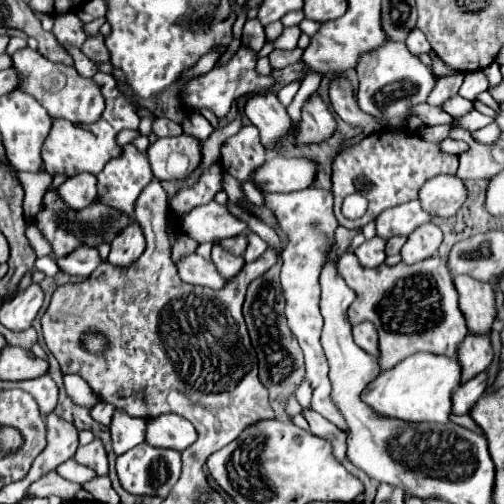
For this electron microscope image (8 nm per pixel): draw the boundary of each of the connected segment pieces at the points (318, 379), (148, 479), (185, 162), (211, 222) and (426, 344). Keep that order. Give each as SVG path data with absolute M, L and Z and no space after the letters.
M302 189L302 191L294 191L294 193L266 193L266 191L262 191L262 195L264 195L264 205L274 213L274 217L278 221L278 227L288 237L288 243L286 243L286 247L282 251L284 265L282 265L282 273L280 273L280 285L282 285L282 291L284 291L284 297L286 297L288 327L290 327L290 331L296 335L296 339L300 343L300 349L302 349L304 359L306 359L306 377L310 379L312 389L314 389L310 407L314 411L318 411L320 415L324 415L328 421L332 421L334 425L338 425L340 429L346 431L342 415L338 415L338 411L334 409L334 403L330 403L330 381L328 381L328 375L326 375L326 357L322 355L322 345L320 343L322 315L319 307L319 277L320 271L324 267L324 261L326 261L326 251L330 249L330 245L334 241L334 231L338 227L338 221L336 221L334 213L332 213L332 191L324 191L324 189Z
M148 443L136 445L134 449L126 451L116 459L116 473L120 479L120 485L130 495L142 495L142 497L166 497L170 489L176 485L180 477L180 453L178 451L166 451L158 447L150 447Z
M192 135L164 137L150 145L148 149L150 167L154 171L154 179L170 181L170 179L186 179L192 171L198 169L202 161L200 139Z
M210 201L208 205L194 207L180 219L180 229L188 237L192 237L198 243L206 241L218 241L236 237L238 233L244 233L246 223L232 217L226 209L226 205L218 205L216 201Z
M346 253L338 259L336 271L346 285L356 291L356 301L348 309L350 323L358 325L362 321L372 321L378 329L378 359L382 369L392 369L396 363L418 351L456 357L458 345L468 335L468 325L458 307L458 291L444 259L434 255L414 265L398 263L388 267L382 263L374 269L366 269L354 253Z

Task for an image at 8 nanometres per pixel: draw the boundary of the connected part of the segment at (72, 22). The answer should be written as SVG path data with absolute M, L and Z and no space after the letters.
M58 15L58 19L54 19L54 29L52 29L54 37L58 39L58 45L70 43L72 47L82 47L82 43L86 41L86 33L82 29L82 21L78 19L78 15Z

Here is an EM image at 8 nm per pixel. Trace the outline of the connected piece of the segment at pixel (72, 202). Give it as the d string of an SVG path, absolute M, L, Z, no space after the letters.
M78 173L74 177L68 177L58 189L56 189L58 197L62 199L64 205L72 207L72 209L84 209L88 207L94 199L96 199L96 191L94 191L94 175L86 175L86 173Z

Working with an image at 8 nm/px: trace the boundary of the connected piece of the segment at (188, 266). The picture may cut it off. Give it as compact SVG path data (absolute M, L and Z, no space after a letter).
M196 253L182 255L176 261L176 269L178 269L180 279L190 285L206 285L210 289L218 289L222 287L222 283L226 283L226 279L222 279L222 275L214 271L214 263L202 259Z

